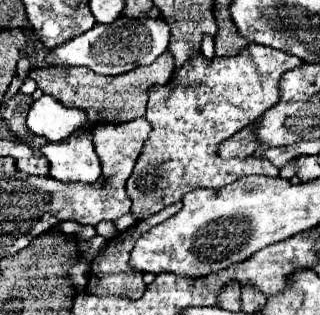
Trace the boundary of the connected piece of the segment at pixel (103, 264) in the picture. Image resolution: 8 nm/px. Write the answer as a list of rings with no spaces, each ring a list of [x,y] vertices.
[[[168,205],[168,207],[164,207],[164,211],[158,211],[156,215],[150,215],[148,219],[138,221],[134,227],[130,227],[130,229],[124,231],[124,233],[120,233],[116,239],[110,239],[110,241],[106,243],[106,249],[104,249],[98,257],[94,257],[94,261],[92,261],[92,267],[90,267],[92,277],[90,277],[90,281],[88,281],[88,291],[94,293],[94,295],[100,295],[100,297],[104,297],[104,295],[120,295],[120,297],[128,297],[128,299],[138,299],[138,297],[142,297],[146,285],[144,285],[144,281],[142,281],[142,273],[138,273],[136,269],[132,269],[132,267],[128,265],[130,251],[132,251],[136,239],[138,239],[142,233],[146,233],[146,231],[152,229],[154,225],[166,221],[166,219],[172,217],[176,211],[178,211],[178,209],[172,209],[172,205]]]

